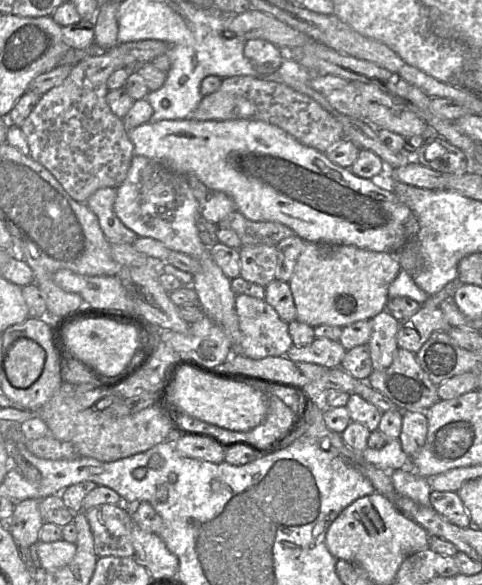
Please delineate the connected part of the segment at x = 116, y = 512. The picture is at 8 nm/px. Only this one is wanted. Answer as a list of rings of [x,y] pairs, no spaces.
[[[121,498],[118,504],[102,504],[85,512],[93,535],[98,557],[133,557],[131,538],[132,514],[138,504],[129,504]]]

